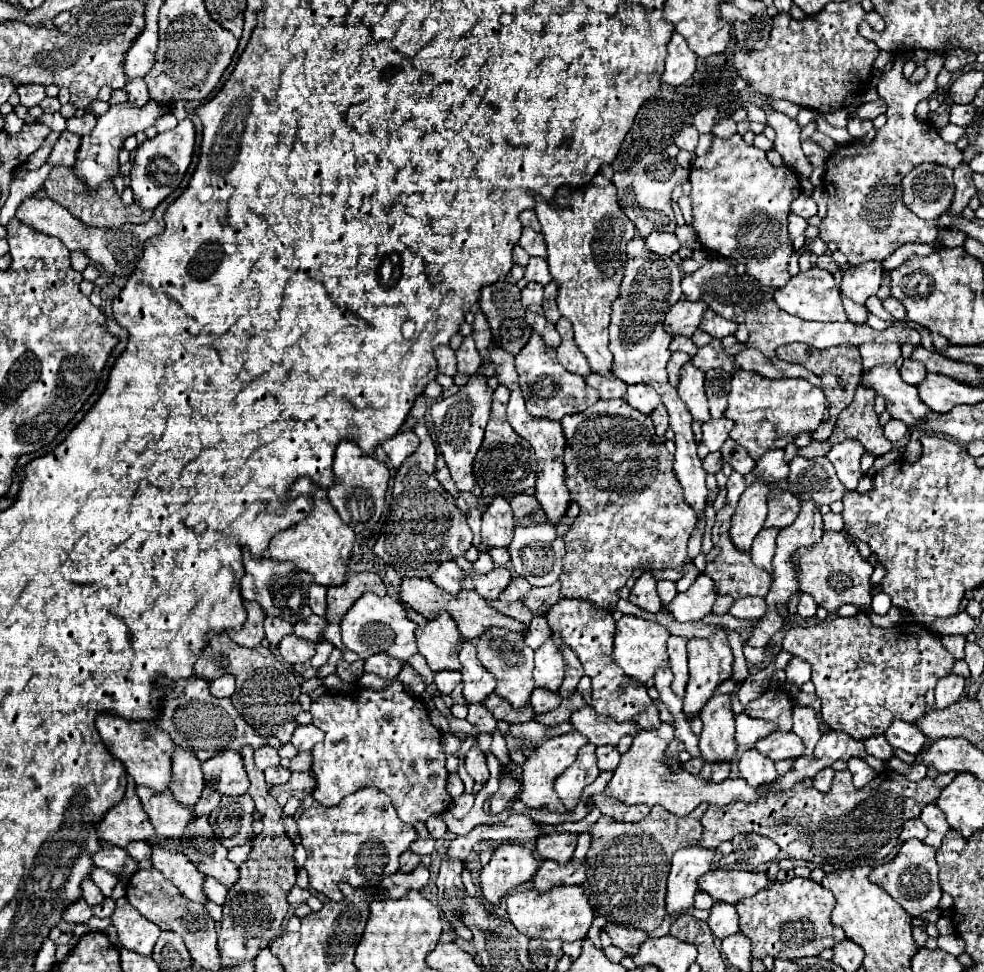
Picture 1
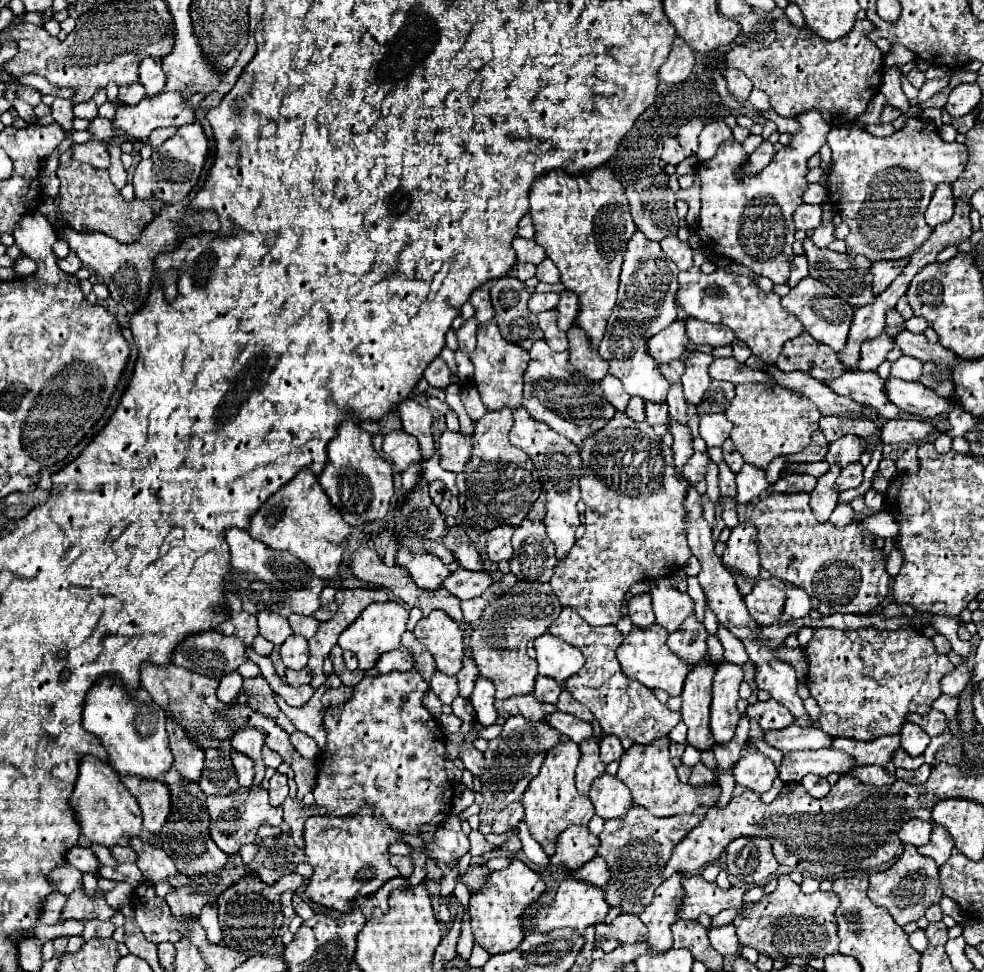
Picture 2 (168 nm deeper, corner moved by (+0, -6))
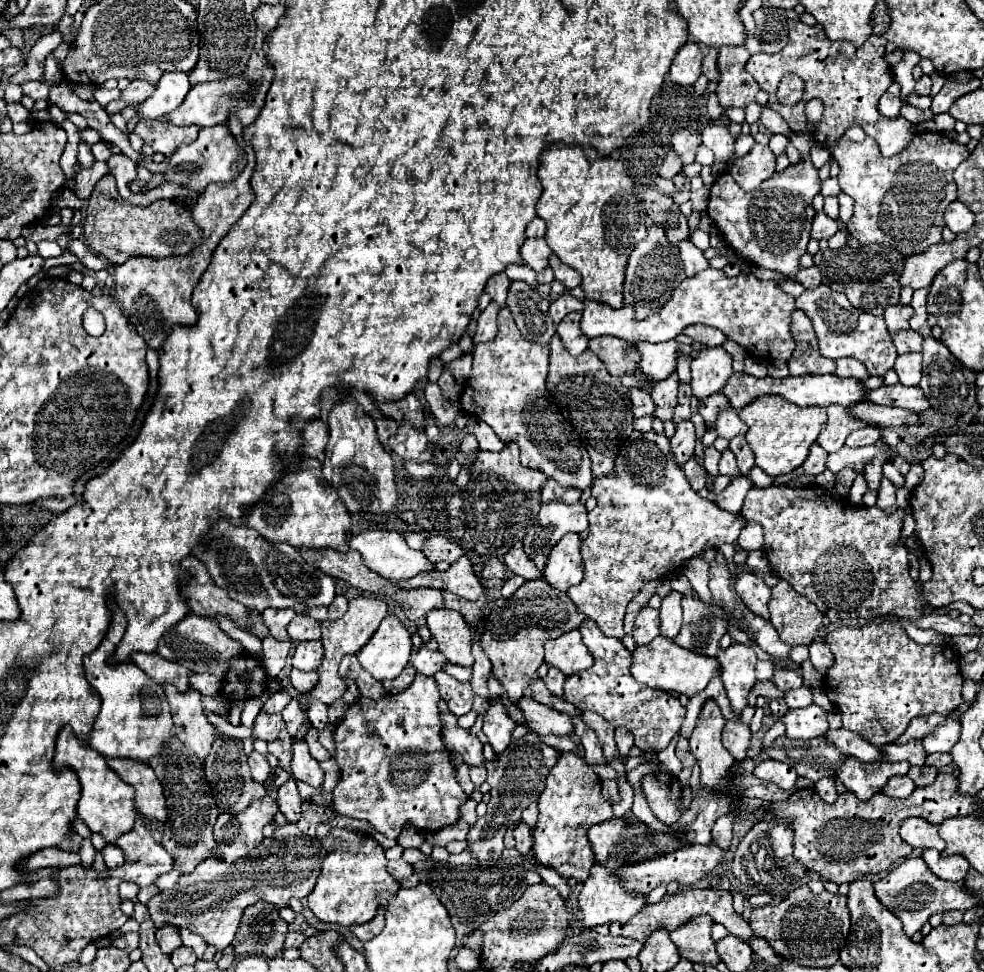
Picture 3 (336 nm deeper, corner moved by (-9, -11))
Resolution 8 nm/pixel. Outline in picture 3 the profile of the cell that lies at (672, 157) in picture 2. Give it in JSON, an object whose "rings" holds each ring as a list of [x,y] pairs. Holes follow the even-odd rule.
{"rings":[[[670,150],[664,158],[664,164],[658,174],[664,178],[672,178],[674,174],[680,174],[680,172],[682,172],[682,160],[678,158],[678,154],[674,154],[674,150]]]}

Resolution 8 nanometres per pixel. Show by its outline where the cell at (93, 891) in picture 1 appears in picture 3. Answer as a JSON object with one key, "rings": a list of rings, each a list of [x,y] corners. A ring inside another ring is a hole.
{"rings":[[[84,840],[84,842],[82,842],[78,854],[80,854],[80,858],[82,858],[82,866],[88,868],[88,870],[92,870],[92,862],[94,862],[94,856],[96,856],[96,848],[92,846],[90,840]]]}

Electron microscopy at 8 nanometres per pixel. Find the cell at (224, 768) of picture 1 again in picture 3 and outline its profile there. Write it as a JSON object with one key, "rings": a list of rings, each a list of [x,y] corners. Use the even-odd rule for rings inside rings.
{"rings":[[[254,750],[254,752],[248,756],[248,766],[250,766],[250,772],[252,772],[254,782],[264,784],[264,782],[268,780],[268,776],[270,776],[270,766],[268,766],[268,760],[266,760],[264,754],[260,754],[260,752]]]}

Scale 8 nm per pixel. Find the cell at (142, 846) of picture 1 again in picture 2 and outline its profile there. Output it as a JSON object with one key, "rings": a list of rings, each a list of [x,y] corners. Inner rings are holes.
{"rings":[[[115,845],[115,847],[111,847],[109,851],[111,851],[111,855],[115,857],[115,861],[117,861],[117,863],[135,863],[135,861],[137,861],[135,851],[133,851],[133,849],[129,849],[129,847]]]}

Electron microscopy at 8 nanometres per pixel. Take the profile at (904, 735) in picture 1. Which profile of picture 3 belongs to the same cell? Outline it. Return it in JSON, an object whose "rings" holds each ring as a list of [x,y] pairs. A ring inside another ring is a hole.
{"rings":[[[948,718],[948,722],[940,726],[934,734],[928,734],[926,738],[922,738],[922,744],[926,754],[950,752],[952,746],[958,742],[958,738],[960,738],[960,722],[954,722],[952,718]]]}

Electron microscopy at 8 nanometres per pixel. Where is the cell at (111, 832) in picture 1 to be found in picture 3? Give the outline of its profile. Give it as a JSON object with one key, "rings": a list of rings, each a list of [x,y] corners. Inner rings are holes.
{"rings":[[[64,726],[56,740],[56,752],[54,752],[54,766],[70,766],[82,784],[82,796],[78,800],[78,818],[94,832],[104,838],[104,842],[114,844],[122,834],[130,832],[134,828],[134,822],[138,818],[138,808],[134,806],[134,788],[126,786],[122,778],[110,770],[106,764],[106,758],[86,746],[82,740],[78,740],[70,726]]]}

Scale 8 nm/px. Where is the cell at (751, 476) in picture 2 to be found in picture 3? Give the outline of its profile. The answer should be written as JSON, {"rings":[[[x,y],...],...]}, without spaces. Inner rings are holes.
{"rings":[[[738,476],[736,480],[730,482],[730,486],[726,490],[722,490],[718,496],[716,496],[716,504],[722,508],[722,510],[728,510],[728,512],[740,512],[742,508],[742,500],[744,496],[748,494],[748,490],[754,488],[754,482],[748,478],[748,476]]]}

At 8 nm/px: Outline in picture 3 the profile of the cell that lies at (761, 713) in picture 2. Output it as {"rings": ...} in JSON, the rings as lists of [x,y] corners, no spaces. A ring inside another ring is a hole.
{"rings":[[[816,704],[798,708],[798,710],[790,708],[780,720],[786,726],[786,736],[796,738],[796,740],[818,738],[820,734],[824,734],[828,730],[826,712]]]}

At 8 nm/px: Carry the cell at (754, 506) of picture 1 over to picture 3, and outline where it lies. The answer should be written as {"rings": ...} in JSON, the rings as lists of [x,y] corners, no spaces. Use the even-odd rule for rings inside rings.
{"rings":[[[752,570],[736,572],[736,594],[742,598],[742,602],[754,612],[764,618],[768,618],[768,600],[770,600],[770,588],[764,584],[760,576],[756,576]]]}

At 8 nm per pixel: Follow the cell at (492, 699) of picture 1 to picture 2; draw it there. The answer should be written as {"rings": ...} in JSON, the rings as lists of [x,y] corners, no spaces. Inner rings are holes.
{"rings":[[[533,693],[517,695],[517,697],[511,697],[511,699],[505,699],[505,701],[497,701],[495,707],[497,707],[497,709],[505,709],[505,711],[511,713],[511,715],[529,717],[529,719],[533,719],[533,721],[539,721],[541,717],[545,717],[545,713],[557,711],[555,705],[539,703]]]}

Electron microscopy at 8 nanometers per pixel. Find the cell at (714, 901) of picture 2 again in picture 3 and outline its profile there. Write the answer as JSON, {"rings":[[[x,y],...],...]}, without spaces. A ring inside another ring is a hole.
{"rings":[[[692,888],[692,890],[686,890],[686,892],[678,892],[674,896],[664,896],[658,904],[648,904],[644,906],[638,914],[634,914],[634,918],[630,918],[630,922],[626,924],[618,924],[618,922],[612,922],[610,924],[610,934],[612,936],[628,936],[628,938],[634,938],[634,940],[640,940],[640,942],[646,942],[648,934],[652,930],[656,930],[658,926],[666,928],[666,930],[676,930],[678,926],[686,924],[690,918],[696,918],[696,916],[702,916],[702,914],[710,914],[714,922],[720,922],[728,928],[730,934],[742,938],[744,942],[750,942],[752,938],[752,928],[748,926],[748,922],[734,910],[732,906],[732,894],[730,892],[724,892],[724,890],[712,890],[712,888],[704,888],[704,890],[698,890],[698,888]]]}

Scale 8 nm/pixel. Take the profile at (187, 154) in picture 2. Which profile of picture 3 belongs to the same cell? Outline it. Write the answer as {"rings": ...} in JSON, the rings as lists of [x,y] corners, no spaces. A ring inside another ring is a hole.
{"rings":[[[226,124],[200,128],[198,138],[186,146],[180,146],[178,152],[174,152],[168,158],[168,166],[162,172],[166,182],[178,184],[186,190],[202,192],[212,182],[230,182],[238,176],[238,168],[244,168],[244,156],[240,154],[240,146],[228,132]]]}

